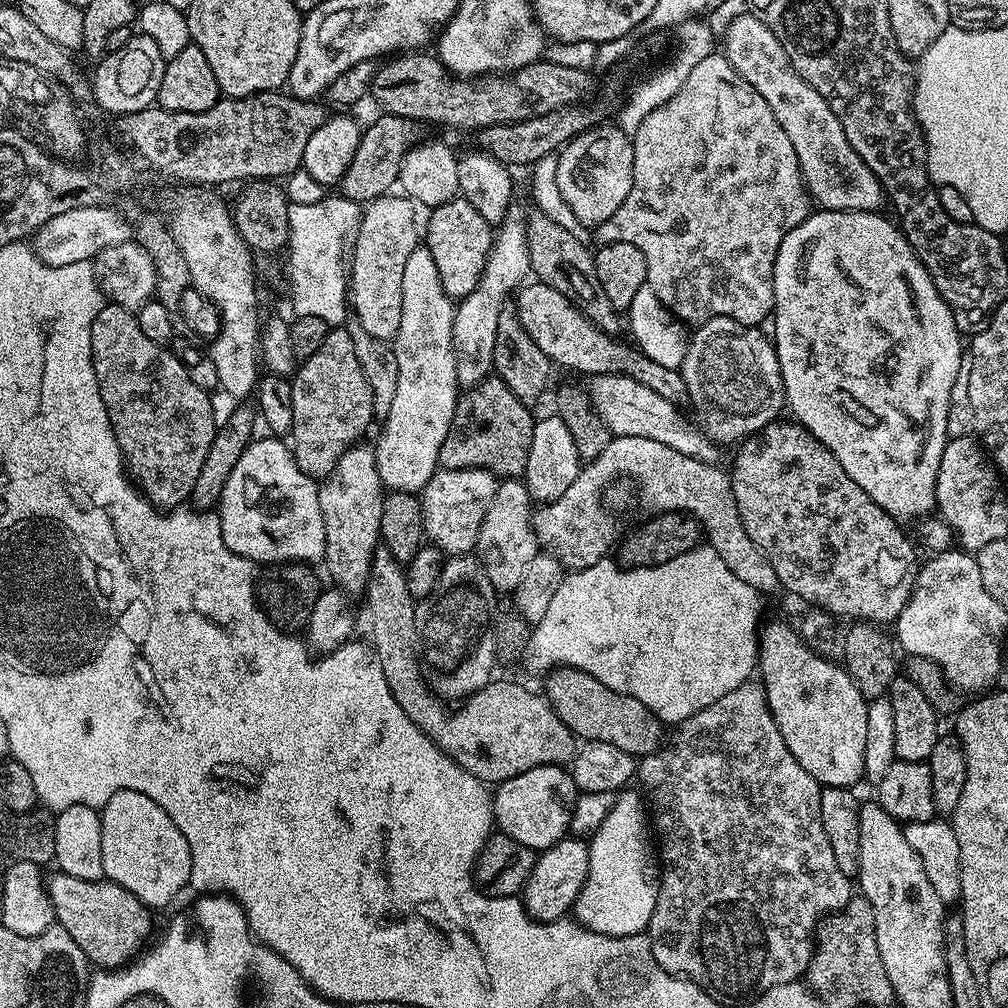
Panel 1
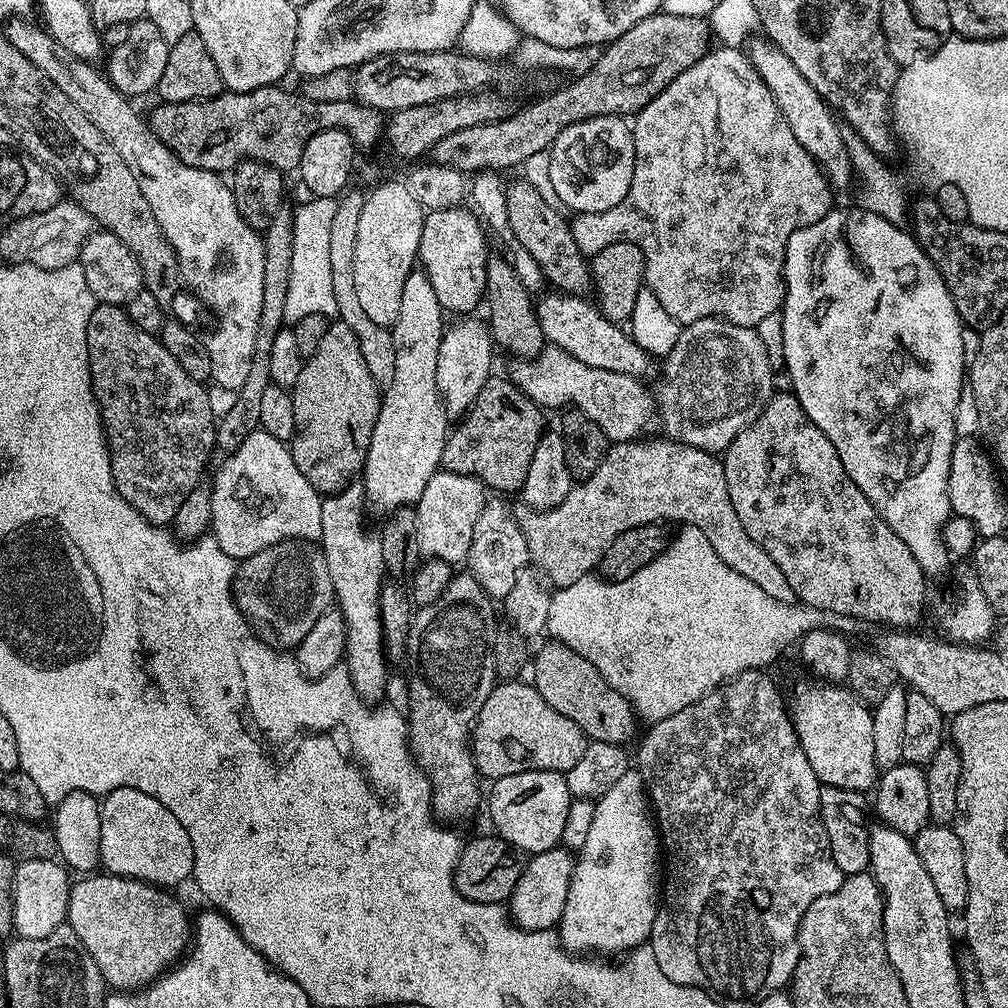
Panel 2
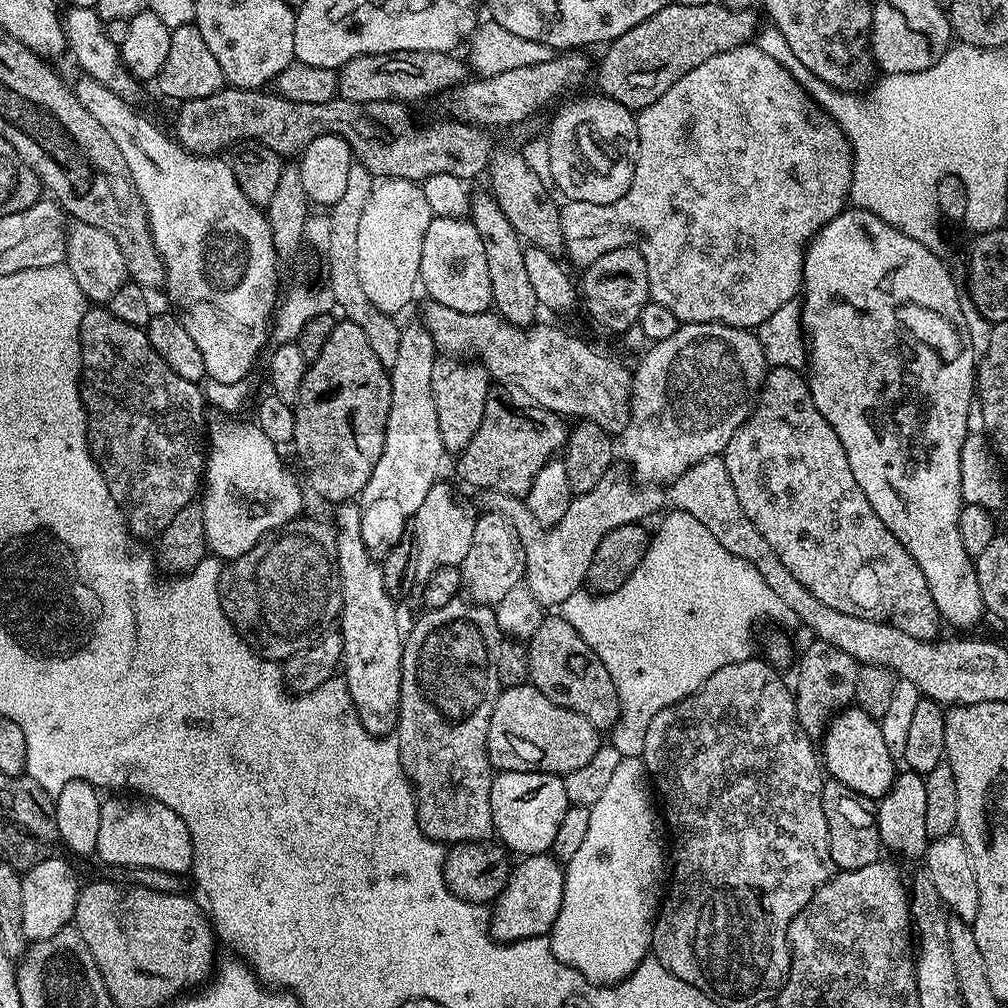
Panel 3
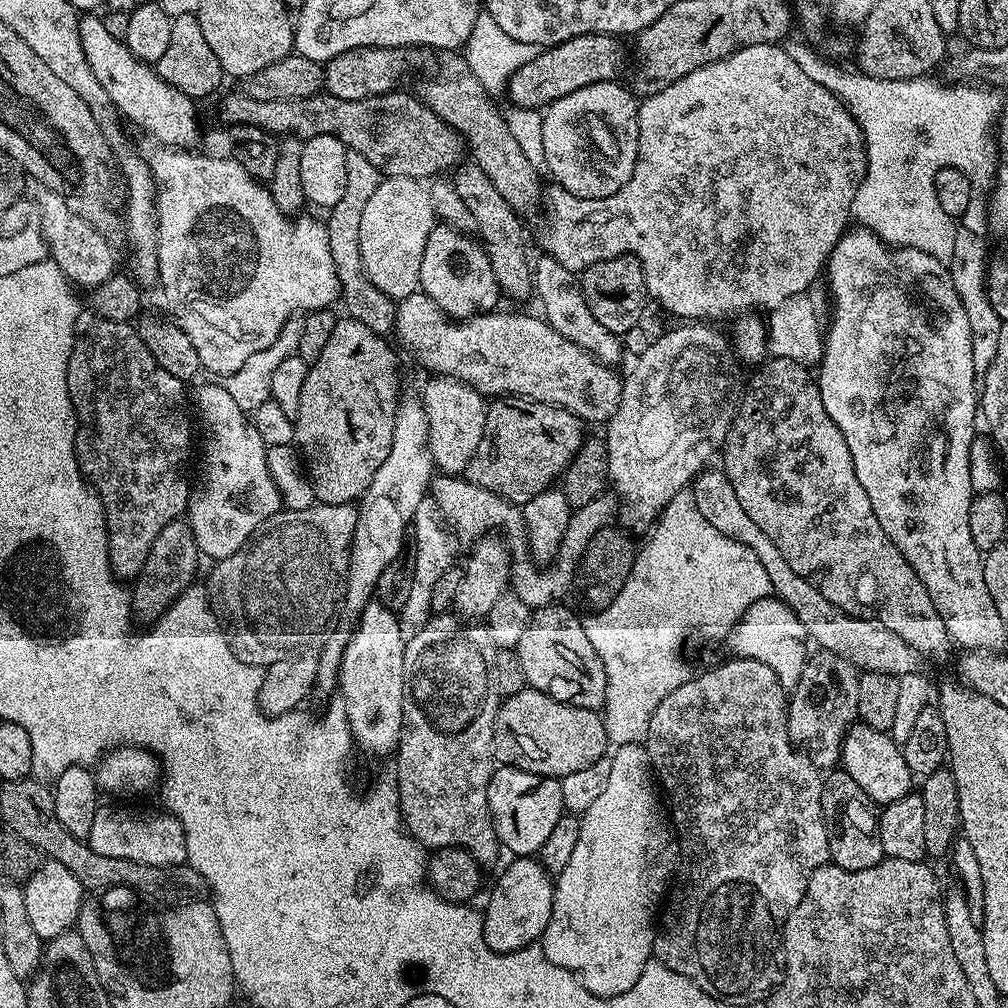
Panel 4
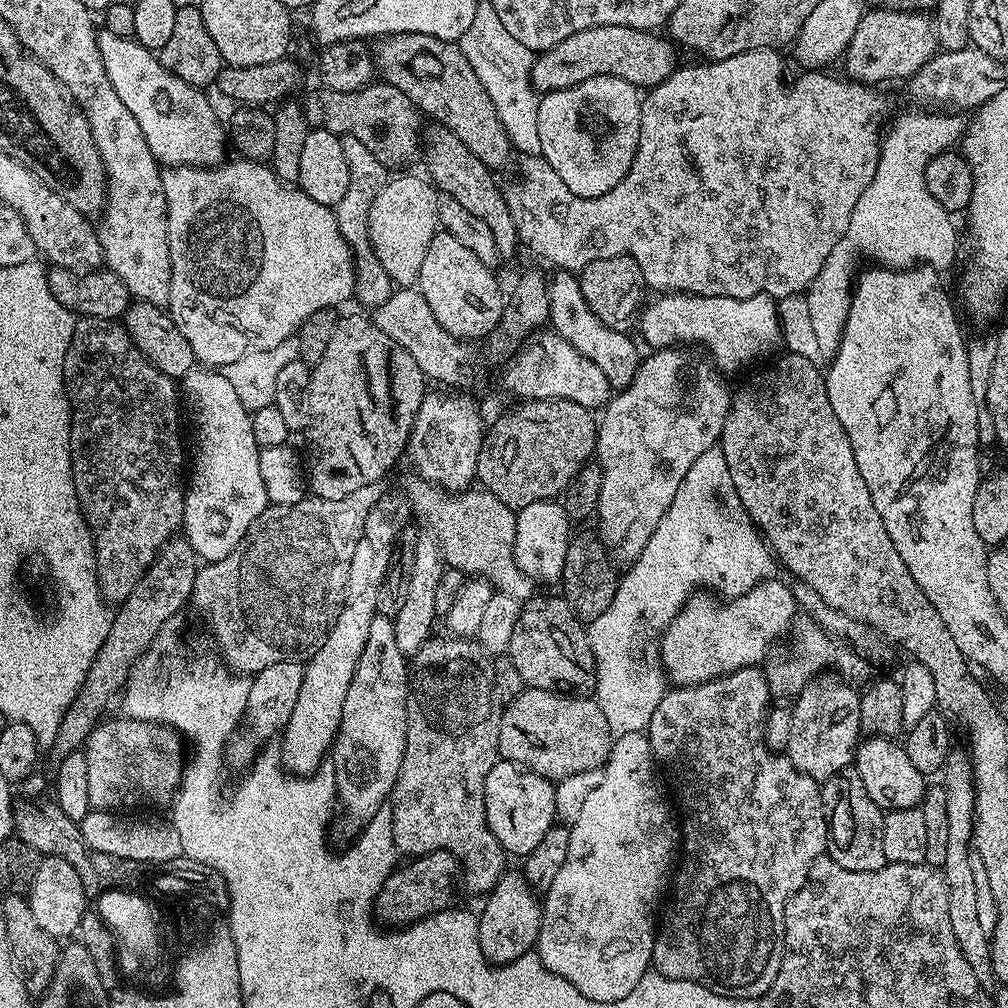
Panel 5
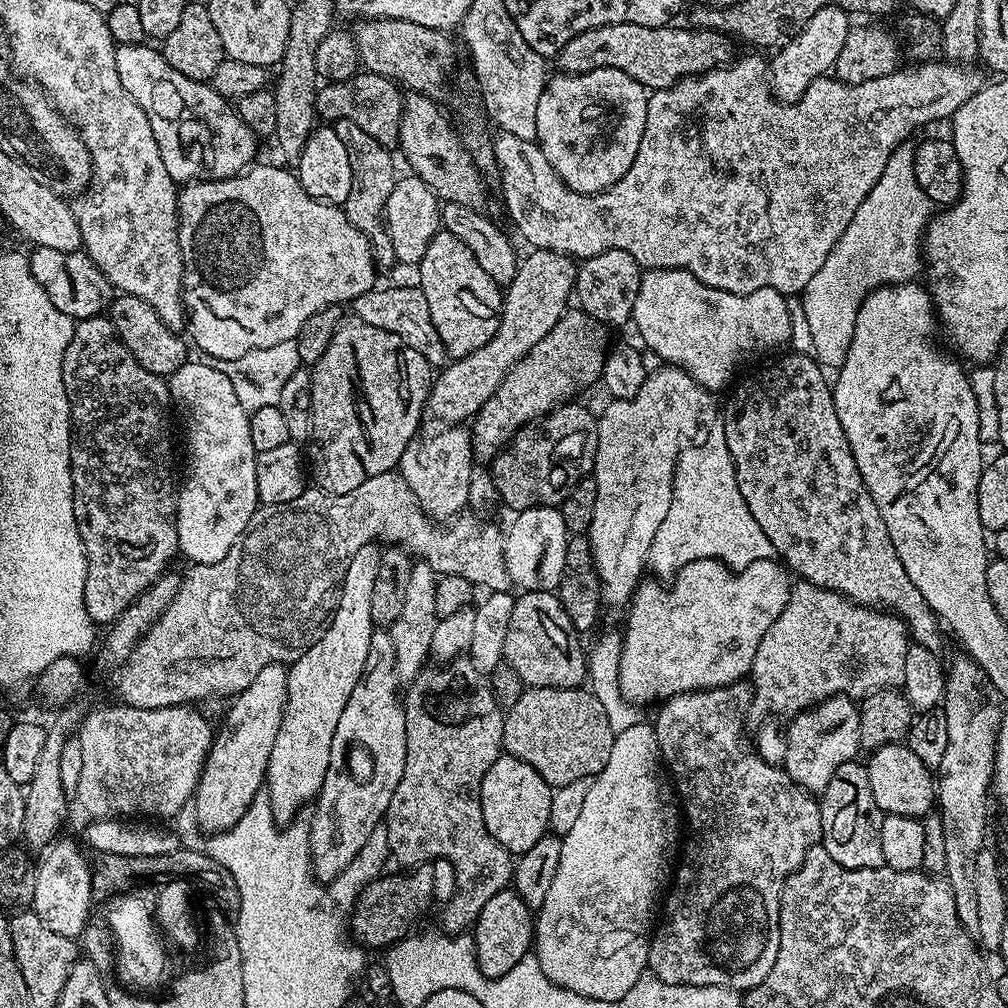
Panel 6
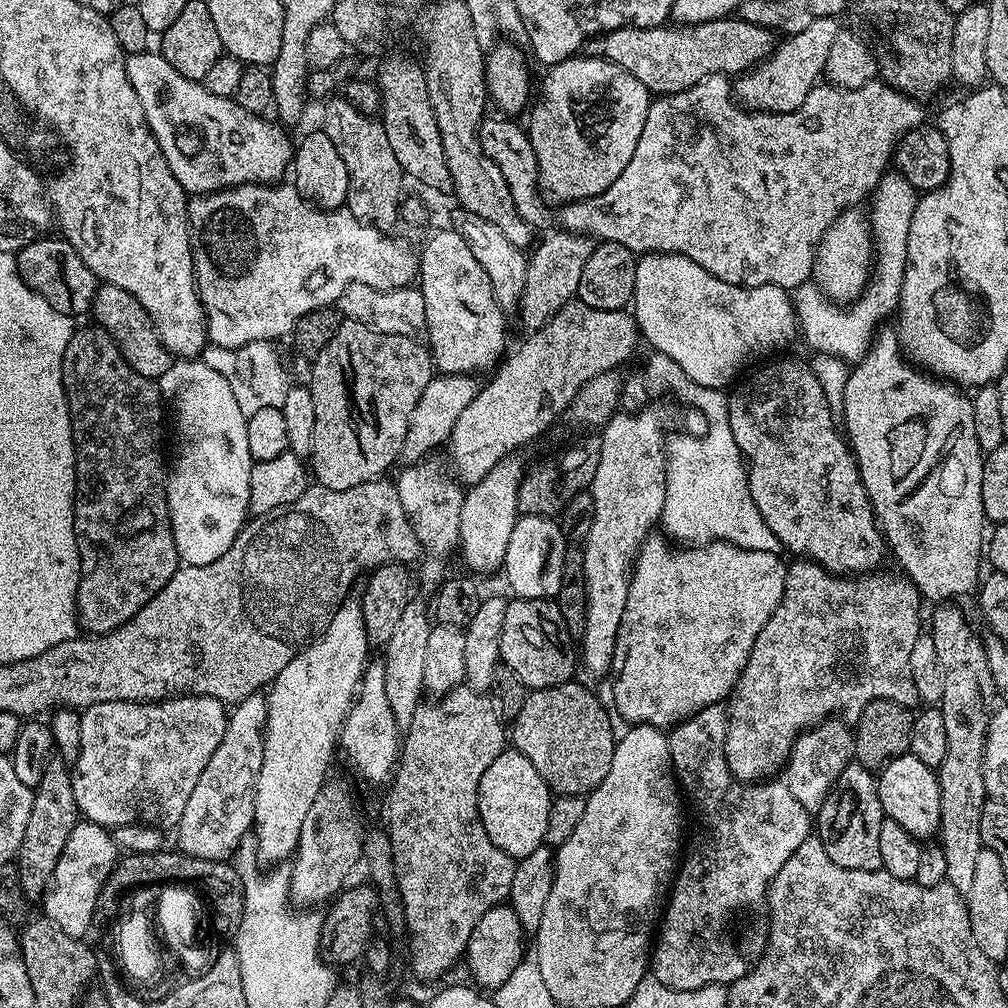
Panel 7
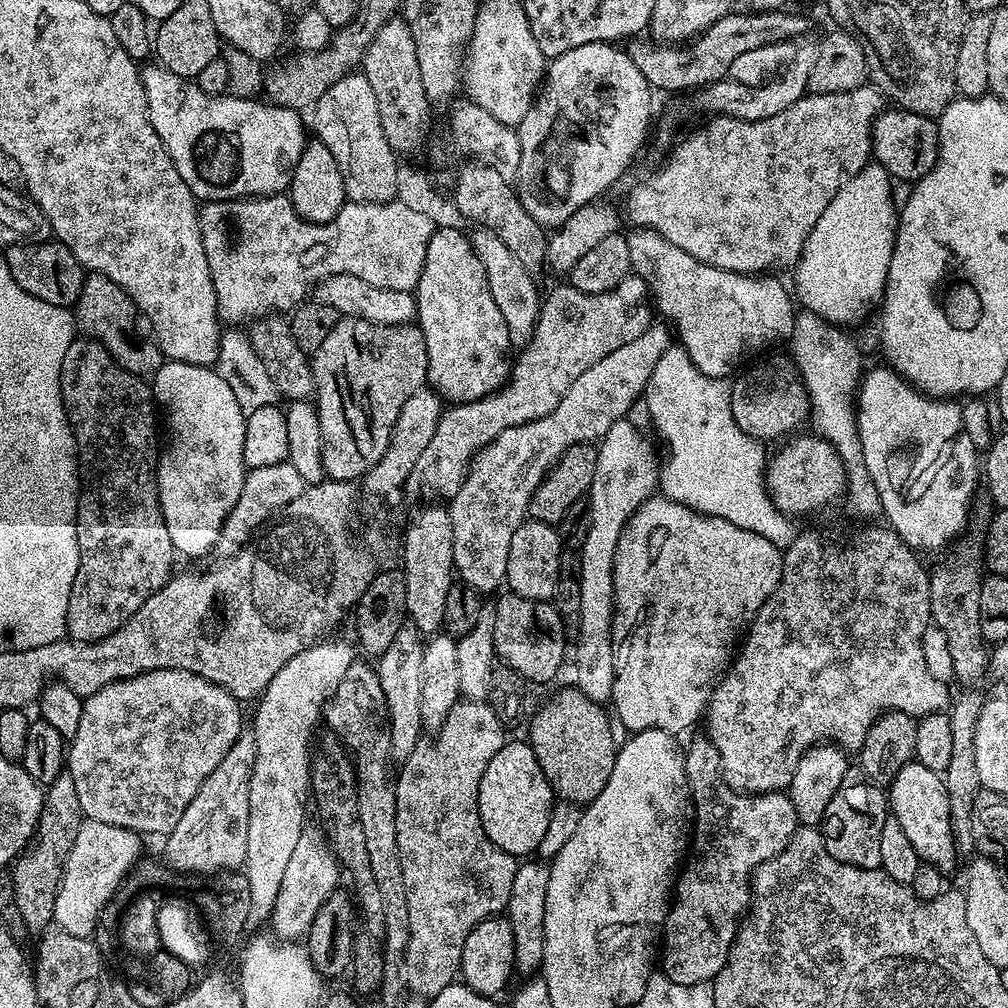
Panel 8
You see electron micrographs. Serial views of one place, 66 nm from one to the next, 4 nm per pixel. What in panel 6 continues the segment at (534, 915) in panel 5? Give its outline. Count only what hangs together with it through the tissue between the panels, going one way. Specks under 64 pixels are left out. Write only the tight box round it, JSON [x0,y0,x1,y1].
[471,890,534,980]

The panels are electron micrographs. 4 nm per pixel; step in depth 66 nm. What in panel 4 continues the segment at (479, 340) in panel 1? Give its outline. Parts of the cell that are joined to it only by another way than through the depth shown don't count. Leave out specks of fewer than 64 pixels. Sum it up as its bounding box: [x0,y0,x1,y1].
[422,375,488,473]

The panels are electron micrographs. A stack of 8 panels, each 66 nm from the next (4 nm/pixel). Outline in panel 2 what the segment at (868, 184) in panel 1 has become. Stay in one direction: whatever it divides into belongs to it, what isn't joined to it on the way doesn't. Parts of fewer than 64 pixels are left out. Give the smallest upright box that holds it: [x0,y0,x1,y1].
[746,38,854,190]

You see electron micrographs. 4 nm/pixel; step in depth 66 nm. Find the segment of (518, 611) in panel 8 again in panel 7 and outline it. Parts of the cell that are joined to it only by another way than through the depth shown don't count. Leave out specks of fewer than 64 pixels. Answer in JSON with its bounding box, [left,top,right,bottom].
[500,598,578,690]

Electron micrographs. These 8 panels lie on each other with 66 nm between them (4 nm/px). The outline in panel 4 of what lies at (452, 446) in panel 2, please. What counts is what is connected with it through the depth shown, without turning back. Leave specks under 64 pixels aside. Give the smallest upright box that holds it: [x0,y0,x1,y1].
[466,398,586,506]

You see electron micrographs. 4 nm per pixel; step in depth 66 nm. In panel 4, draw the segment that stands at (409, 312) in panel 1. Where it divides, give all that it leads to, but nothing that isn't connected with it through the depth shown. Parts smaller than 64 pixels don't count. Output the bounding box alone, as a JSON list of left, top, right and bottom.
[342,399,434,618]

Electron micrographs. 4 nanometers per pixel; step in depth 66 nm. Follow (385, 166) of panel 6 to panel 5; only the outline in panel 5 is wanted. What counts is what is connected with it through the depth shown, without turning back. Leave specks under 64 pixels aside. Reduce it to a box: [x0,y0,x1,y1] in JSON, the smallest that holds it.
[335,136,394,310]

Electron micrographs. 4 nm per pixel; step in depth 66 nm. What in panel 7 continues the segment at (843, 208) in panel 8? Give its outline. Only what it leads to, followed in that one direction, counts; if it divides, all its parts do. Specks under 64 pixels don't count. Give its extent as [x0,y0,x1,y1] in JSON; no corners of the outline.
[813,208,874,304]

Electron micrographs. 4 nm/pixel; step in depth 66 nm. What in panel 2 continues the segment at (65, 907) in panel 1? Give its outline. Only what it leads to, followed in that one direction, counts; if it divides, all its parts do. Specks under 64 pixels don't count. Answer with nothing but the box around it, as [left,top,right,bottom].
[67,874,190,990]

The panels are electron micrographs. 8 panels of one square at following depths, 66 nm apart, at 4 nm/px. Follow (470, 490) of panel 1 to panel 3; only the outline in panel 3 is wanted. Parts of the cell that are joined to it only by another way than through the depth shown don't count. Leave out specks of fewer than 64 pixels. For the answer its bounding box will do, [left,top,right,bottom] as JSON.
[410,482,476,586]

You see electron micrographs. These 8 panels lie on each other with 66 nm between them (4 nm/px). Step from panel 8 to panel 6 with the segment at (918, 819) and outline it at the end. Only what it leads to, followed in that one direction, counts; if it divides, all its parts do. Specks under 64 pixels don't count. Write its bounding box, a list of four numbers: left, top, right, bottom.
[866,743,936,818]

